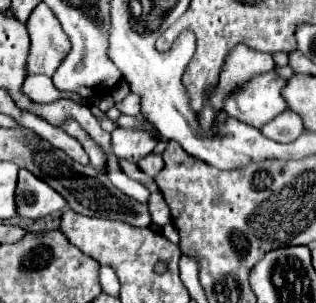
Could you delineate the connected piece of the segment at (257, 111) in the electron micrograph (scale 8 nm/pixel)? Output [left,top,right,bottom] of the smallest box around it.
[225,71,287,129]

